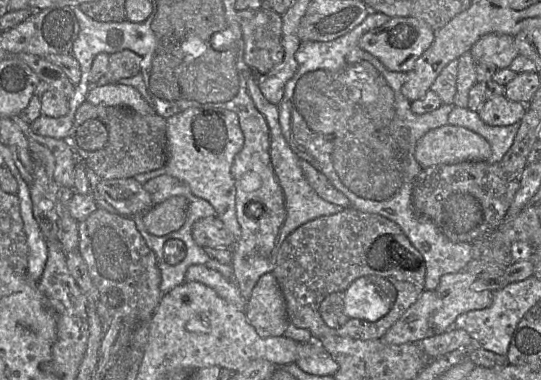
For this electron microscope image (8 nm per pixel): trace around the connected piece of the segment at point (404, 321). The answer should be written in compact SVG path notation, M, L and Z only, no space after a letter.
M424 290L417 301L388 329L380 339L390 345L419 343L434 334L430 318L441 306L435 290Z

